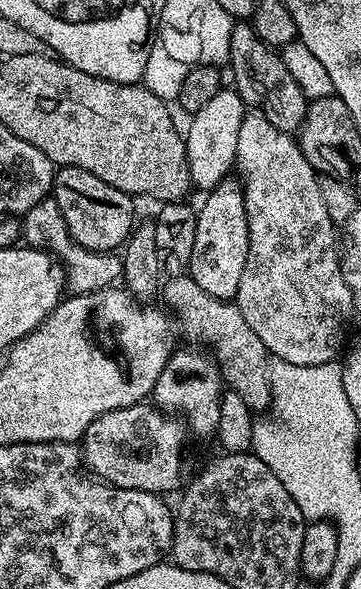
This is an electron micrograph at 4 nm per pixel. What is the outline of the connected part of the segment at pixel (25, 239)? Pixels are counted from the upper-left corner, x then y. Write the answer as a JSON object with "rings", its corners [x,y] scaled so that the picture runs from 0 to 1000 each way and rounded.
{"rings":[[[141,333],[119,336],[105,346],[94,346],[94,353],[83,353],[83,360],[61,365],[55,401],[64,416],[89,418],[97,424],[125,424],[175,452],[177,482],[191,501],[291,492],[296,486],[324,484],[343,470],[330,430],[249,428],[194,401],[183,374],[172,374],[172,353],[161,353]]]}

